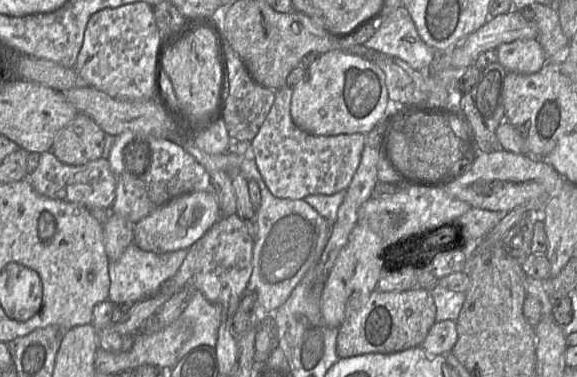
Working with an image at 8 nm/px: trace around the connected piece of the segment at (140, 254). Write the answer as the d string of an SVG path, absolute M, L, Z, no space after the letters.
M131 243L115 261L109 261L110 288L107 300L113 304L134 304L156 294L162 284L177 273L187 250L182 249L165 254L143 251Z

